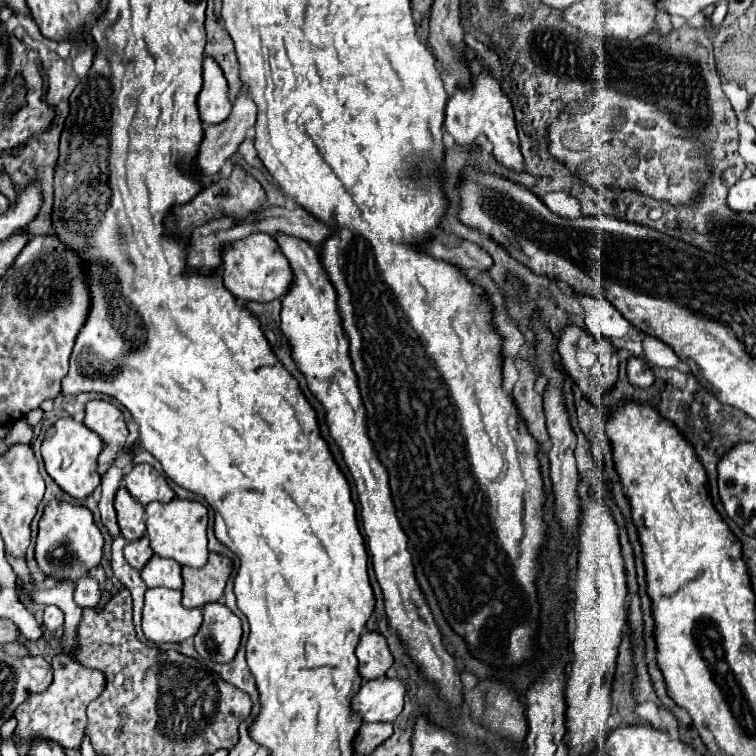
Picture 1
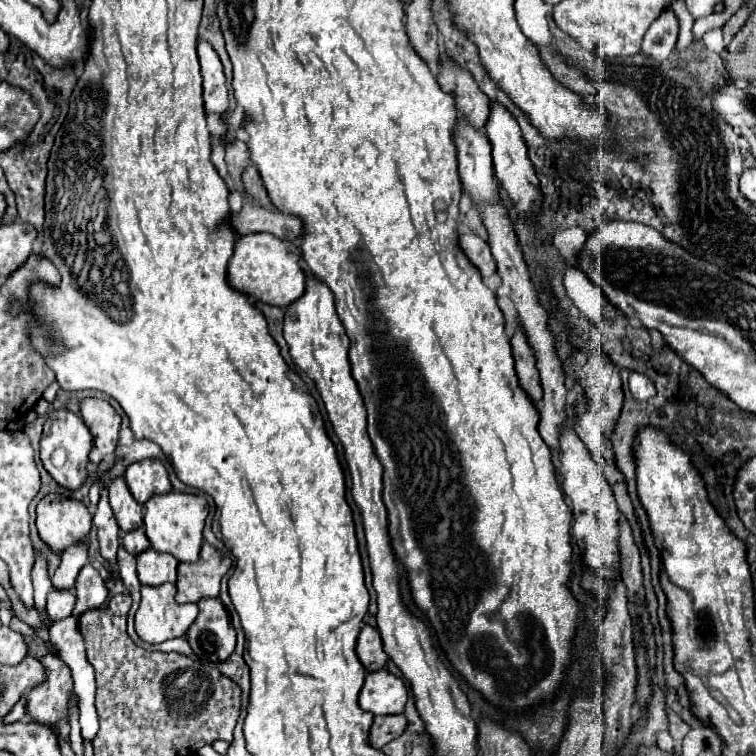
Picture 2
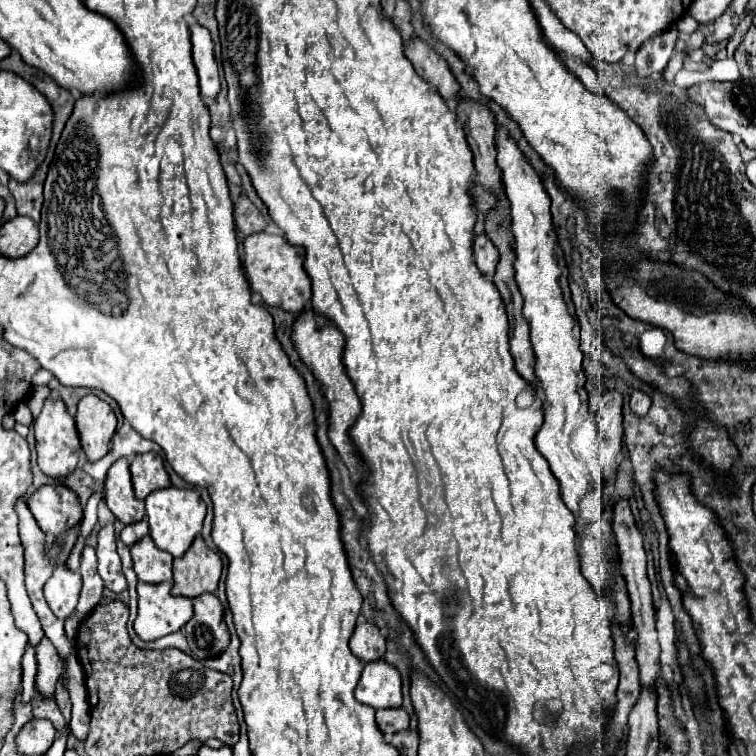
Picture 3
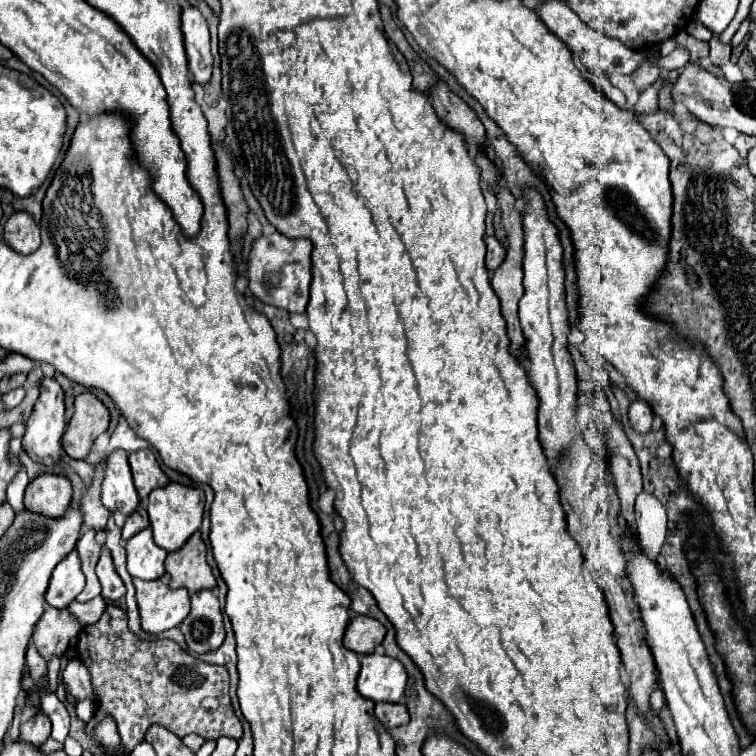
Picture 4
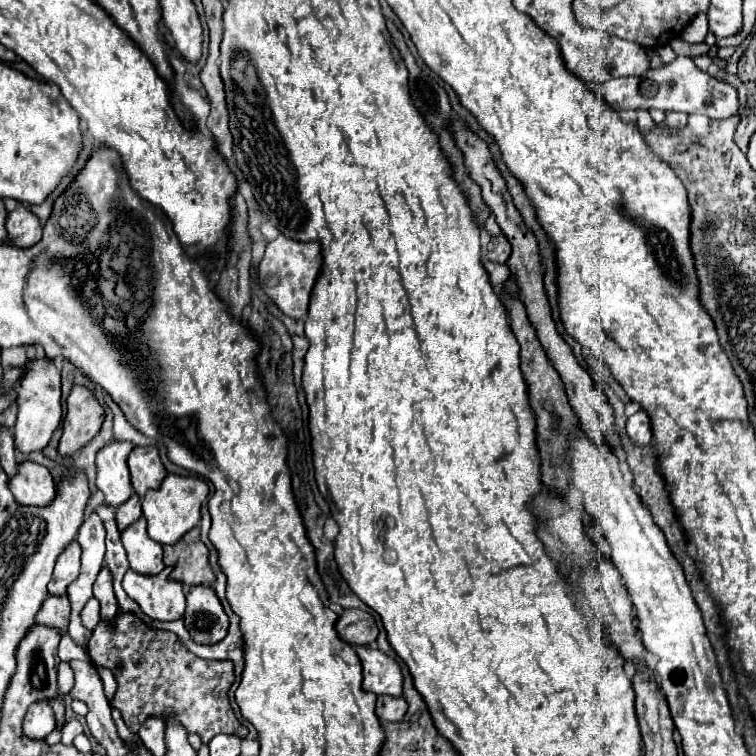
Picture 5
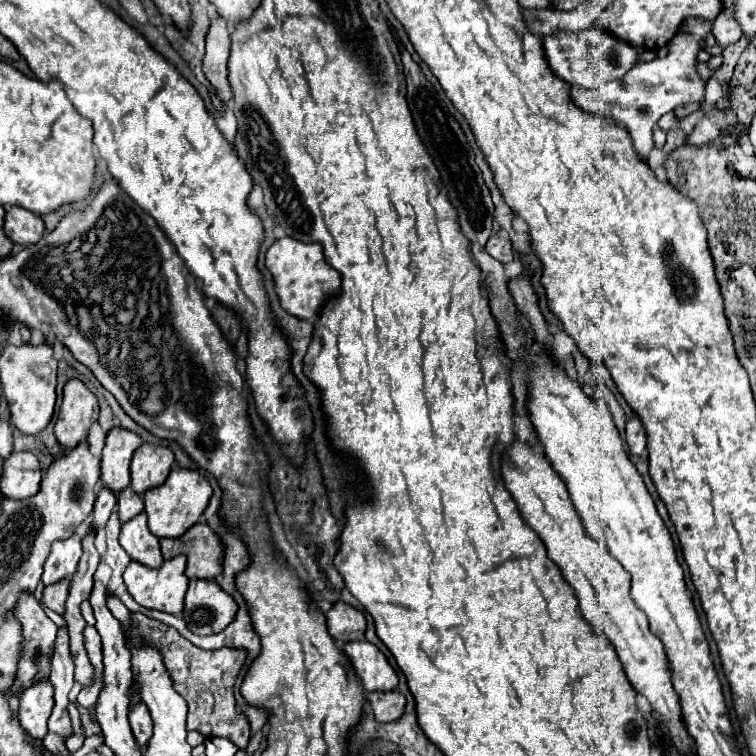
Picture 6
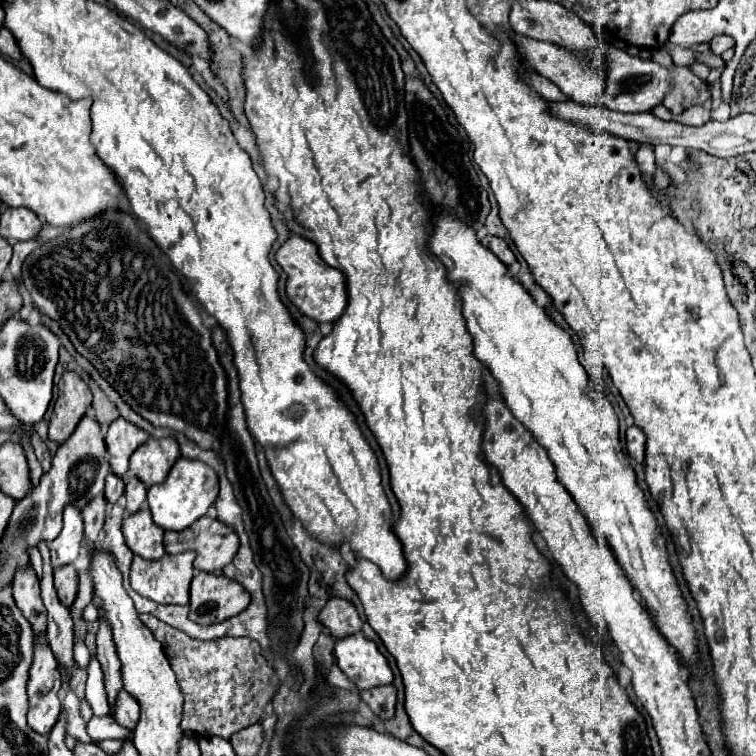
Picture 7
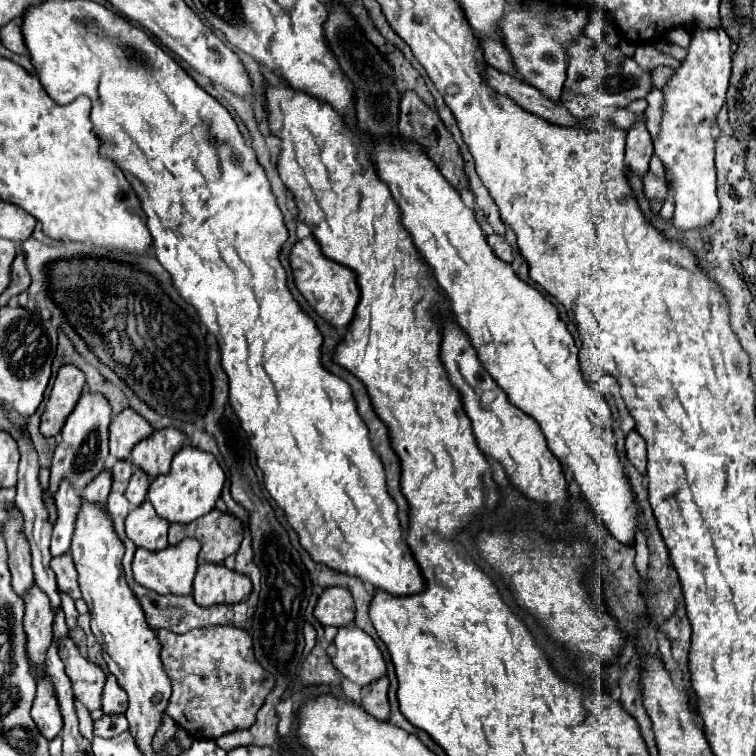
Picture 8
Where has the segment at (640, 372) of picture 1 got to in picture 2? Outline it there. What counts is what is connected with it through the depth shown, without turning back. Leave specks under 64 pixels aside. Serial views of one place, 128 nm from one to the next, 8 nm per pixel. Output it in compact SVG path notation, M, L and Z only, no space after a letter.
M630 374L630 392L638 402L646 402L650 398L656 396L656 388L652 384L650 378L646 378L644 374Z

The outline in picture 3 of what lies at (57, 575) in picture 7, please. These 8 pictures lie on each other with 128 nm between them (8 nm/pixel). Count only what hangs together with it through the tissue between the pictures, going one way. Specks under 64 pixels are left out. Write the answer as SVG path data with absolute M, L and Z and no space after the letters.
M45 636L36 648L36 660L38 660L38 674L36 674L36 688L44 694L44 696L54 696L54 684L58 680L58 676L62 674L62 658L56 652L54 644L50 644L50 640L46 640Z

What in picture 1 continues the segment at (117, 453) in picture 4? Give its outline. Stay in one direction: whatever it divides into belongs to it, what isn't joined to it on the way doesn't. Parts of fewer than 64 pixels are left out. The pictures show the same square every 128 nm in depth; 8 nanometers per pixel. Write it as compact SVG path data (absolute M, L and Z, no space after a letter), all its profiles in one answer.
M126 486L118 488L116 498L114 498L114 508L118 514L118 524L122 530L122 536L126 540L138 540L146 532L144 524L144 506L130 496Z

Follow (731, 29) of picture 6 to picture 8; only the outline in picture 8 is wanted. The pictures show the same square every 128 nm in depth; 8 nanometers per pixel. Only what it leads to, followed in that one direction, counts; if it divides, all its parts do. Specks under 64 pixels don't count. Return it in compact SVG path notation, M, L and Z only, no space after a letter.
M716 28L716 30L696 30L692 34L692 42L688 46L688 54L684 58L684 62L680 64L680 68L676 68L676 72L670 76L670 80L666 82L666 86L662 88L664 94L664 104L662 104L662 122L660 122L660 132L654 140L654 154L662 160L662 164L666 166L666 170L672 174L672 186L674 186L674 226L682 232L690 232L690 230L702 230L708 228L710 224L714 224L718 212L720 212L720 204L718 204L718 194L716 194L716 166L714 166L714 152L716 152L716 138L714 138L714 128L716 128L716 116L720 112L720 108L726 102L726 90L728 90L728 78L730 78L730 56L732 56L732 40L730 36L724 32L724 28Z

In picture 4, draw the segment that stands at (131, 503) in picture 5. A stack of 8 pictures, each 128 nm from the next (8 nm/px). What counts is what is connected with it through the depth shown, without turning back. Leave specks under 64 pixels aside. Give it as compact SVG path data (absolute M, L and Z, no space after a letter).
M140 504L136 508L136 512L126 518L126 524L122 528L122 540L128 540L130 536L134 536L136 532L140 532L146 526L148 526L148 514L146 514L146 508Z

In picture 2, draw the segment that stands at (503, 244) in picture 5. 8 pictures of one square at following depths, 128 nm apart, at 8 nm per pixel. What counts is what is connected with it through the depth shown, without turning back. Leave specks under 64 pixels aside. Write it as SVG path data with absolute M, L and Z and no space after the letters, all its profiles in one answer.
M464 234L464 236L460 236L460 248L468 256L468 260L480 270L482 276L496 274L496 260L494 260L486 240L482 240L476 234Z

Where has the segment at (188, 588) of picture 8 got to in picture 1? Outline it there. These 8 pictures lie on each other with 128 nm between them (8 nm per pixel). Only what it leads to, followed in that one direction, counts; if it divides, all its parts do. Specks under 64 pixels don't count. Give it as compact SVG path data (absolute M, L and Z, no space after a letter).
M148 588L144 596L142 608L142 632L148 642L184 642L186 638L194 636L202 624L202 610L200 608L184 608L180 604L182 592L172 588Z

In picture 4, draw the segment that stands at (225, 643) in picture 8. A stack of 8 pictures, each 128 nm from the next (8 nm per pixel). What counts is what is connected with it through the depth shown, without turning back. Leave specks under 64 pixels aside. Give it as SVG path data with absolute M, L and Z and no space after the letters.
M108 604L96 624L82 628L78 634L76 652L90 670L92 684L100 698L98 716L86 726L88 738L92 738L92 726L104 714L114 716L126 752L144 740L144 732L150 724L162 724L176 736L196 732L204 740L242 736L242 724L236 718L228 696L228 670L192 658L174 640L152 642L138 638L128 628L128 618L122 608Z

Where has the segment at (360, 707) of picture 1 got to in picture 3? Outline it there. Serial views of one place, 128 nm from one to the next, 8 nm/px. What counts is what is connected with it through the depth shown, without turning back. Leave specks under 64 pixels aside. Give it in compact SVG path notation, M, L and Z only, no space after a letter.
M374 660L364 664L360 682L354 690L356 700L372 708L398 708L402 706L402 676L396 666Z

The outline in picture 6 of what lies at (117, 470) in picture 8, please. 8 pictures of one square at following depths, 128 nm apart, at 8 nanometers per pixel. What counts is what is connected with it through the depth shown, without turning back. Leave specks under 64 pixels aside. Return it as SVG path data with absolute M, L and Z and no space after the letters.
M100 488L98 492L98 498L96 498L96 504L94 504L94 518L92 518L92 526L98 530L98 528L104 528L106 520L110 518L114 506L116 506L116 494L110 492L108 488Z

